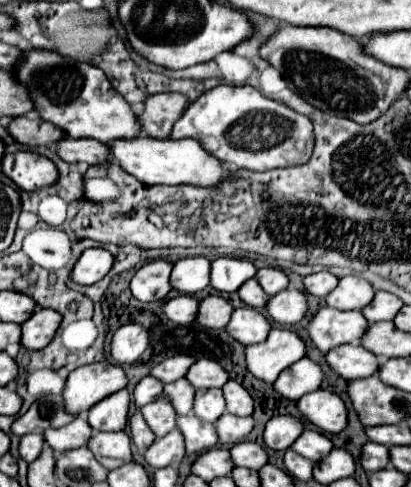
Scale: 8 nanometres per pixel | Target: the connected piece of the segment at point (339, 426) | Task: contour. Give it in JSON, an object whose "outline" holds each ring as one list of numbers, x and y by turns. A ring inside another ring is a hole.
{"outline":[[318,389,314,393,300,397,298,409,320,431,326,431,332,435,340,433,348,423,348,409,344,401,332,391]]}

